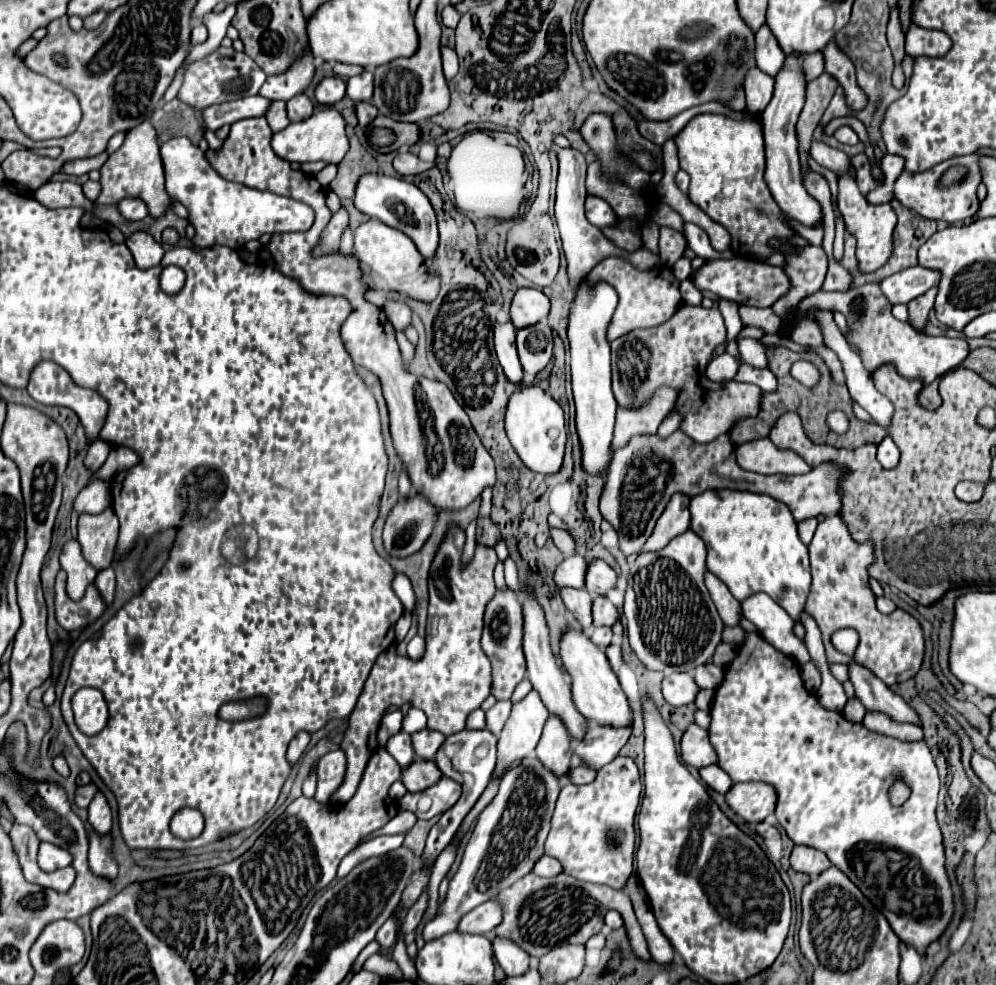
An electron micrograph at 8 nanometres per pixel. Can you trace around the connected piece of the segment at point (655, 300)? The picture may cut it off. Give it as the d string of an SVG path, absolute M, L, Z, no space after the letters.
M606 257L604 261L600 261L592 271L590 271L590 279L604 279L608 281L616 291L618 291L618 309L610 321L610 329L608 329L608 337L610 341L614 341L616 337L622 337L638 327L656 327L662 325L664 321L668 321L680 307L682 297L678 291L678 279L674 275L668 275L668 267L656 267L650 271L638 271L636 267L632 267L626 259L622 257Z

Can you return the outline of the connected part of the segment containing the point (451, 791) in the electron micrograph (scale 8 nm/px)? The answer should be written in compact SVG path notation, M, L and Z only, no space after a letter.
M442 777L434 787L428 787L426 791L406 793L398 801L398 805L400 809L416 813L418 819L432 819L450 809L460 795L462 795L462 785L458 785L450 777Z

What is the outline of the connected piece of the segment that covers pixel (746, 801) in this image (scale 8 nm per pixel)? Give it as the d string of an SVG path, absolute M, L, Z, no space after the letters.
M736 783L726 793L726 803L748 823L760 823L774 813L776 793L766 783Z

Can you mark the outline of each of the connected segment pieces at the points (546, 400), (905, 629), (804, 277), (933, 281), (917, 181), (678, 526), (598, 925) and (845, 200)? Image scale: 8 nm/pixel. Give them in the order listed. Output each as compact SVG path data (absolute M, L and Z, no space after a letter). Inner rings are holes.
M518 387L508 401L506 433L522 463L540 475L556 475L562 469L566 449L566 421L562 407L540 387Z
M840 515L826 517L818 523L814 539L808 545L810 549L810 565L812 565L812 589L806 601L806 611L816 619L822 641L826 647L826 659L830 663L846 663L850 657L838 651L832 645L832 633L840 629L856 629L860 635L858 647L854 651L854 659L866 665L880 681L886 685L902 683L912 679L924 655L924 637L920 623L902 609L896 609L890 615L882 615L876 609L876 599L868 585L868 567L876 561L874 543L864 541L856 543Z
M814 245L802 247L798 257L786 257L786 273L790 277L792 289L784 299L778 299L772 305L772 311L778 317L784 317L788 311L796 309L796 305L807 296L820 290L828 269L828 259L824 249Z
M910 267L891 275L880 283L883 295L892 303L907 304L918 295L924 295L928 289L940 283L940 273L926 267Z
M972 153L972 155L960 155L960 157L952 157L952 159L946 159L926 171L918 171L918 173L910 173L910 171L902 171L898 175L898 179L894 181L894 195L896 199L908 207L908 209L914 209L918 215L926 217L926 219L942 219L942 221L962 221L966 217L974 217L976 215L976 205L980 205L978 197L976 197L976 187L980 183L980 169L978 169L978 155ZM954 165L960 165L960 167L966 167L966 175L952 183L950 187L944 187L940 183L942 175L954 167Z
M674 493L674 497L668 501L664 513L660 515L654 533L646 541L642 551L658 551L668 545L670 539L684 533L690 527L690 497L684 493Z
M528 873L526 877L518 879L512 887L504 889L494 897L494 901L502 909L502 923L496 925L488 937L502 937L514 941L522 951L526 951L530 957L542 957L550 951L550 941L552 949L564 943L578 943L584 945L592 935L598 935L604 925L604 915L610 909L616 909L622 913L624 923L628 925L628 937L630 943L636 951L638 957L650 959L646 939L640 931L640 925L634 917L630 897L624 891L610 889L606 885L596 885L596 883L586 883L578 881L566 873L554 875L554 877L538 877L534 873Z
M852 166L846 175L838 179L837 205L844 217L846 217L846 229L858 239L856 245L856 259L860 273L872 273L880 269L894 251L894 225L896 225L896 213L890 205L870 205L864 195L860 193L856 182L856 170Z

